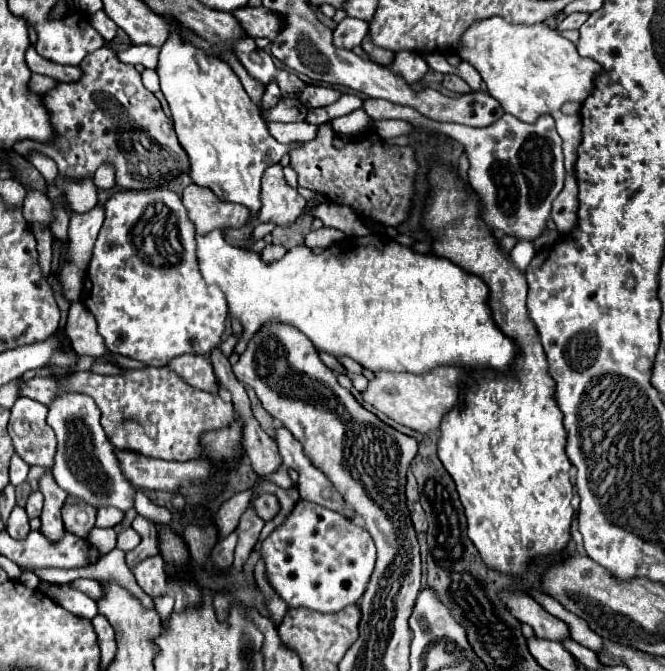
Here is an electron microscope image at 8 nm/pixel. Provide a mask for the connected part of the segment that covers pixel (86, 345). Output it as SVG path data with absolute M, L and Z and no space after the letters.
M80 301L70 305L68 323L64 329L72 341L72 349L78 355L100 357L100 355L108 353L104 339L100 337L100 333L96 329L96 319L90 315L90 311L86 311L86 307Z

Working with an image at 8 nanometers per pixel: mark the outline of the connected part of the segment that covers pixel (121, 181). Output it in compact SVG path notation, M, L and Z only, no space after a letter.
M102 47L94 51L94 55L88 55L82 63L82 79L76 83L60 83L50 95L44 95L42 101L46 103L50 111L52 125L56 129L56 141L46 147L44 143L36 143L32 139L20 141L14 145L14 151L20 153L22 157L30 153L42 153L50 157L58 173L66 179L82 181L90 175L96 173L96 169L104 163L112 165L116 171L116 185L128 191L150 191L158 189L172 179L176 179L182 173L190 173L190 159L186 151L182 151L182 145L174 133L172 119L168 119L160 107L160 101L150 93L142 81L140 73L134 69L134 65L126 65L116 57L116 51L110 47Z

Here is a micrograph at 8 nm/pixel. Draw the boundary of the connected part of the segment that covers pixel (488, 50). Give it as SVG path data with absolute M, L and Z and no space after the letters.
M490 17L472 25L460 43L460 59L470 61L488 85L488 93L510 113L526 123L540 115L560 111L568 101L584 103L594 91L594 79L600 75L598 63L576 53L574 43L564 39L546 23L512 25L500 17Z

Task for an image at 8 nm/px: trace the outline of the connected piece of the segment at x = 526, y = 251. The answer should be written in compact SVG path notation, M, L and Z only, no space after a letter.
M518 241L516 247L510 251L510 261L524 273L534 255L536 255L536 251L530 241Z

